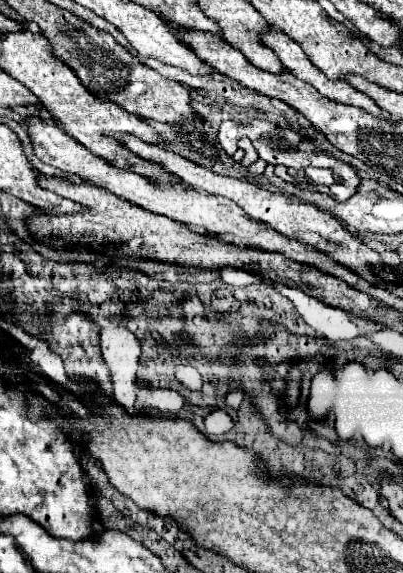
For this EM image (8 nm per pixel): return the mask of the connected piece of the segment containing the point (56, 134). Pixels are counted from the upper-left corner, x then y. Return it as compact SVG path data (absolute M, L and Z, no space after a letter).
M27 117L27 133L33 141L33 147L35 147L35 155L43 161L43 163L49 163L65 173L71 173L71 175L77 175L81 177L83 181L87 183L93 183L97 187L105 187L107 191L139 205L139 207L145 207L157 215L165 215L169 219L175 219L179 223L185 223L187 227L191 227L193 231L197 233L207 233L207 235L213 235L217 239L225 239L225 241L231 241L235 245L241 245L241 247L253 247L253 249L263 249L263 251L277 251L281 255L285 255L287 259L293 259L293 261L299 261L299 263L309 263L325 273L331 273L331 275L337 275L341 279L345 279L349 285L361 289L361 291L369 291L369 287L375 283L369 283L365 279L359 279L357 275L353 275L349 269L341 267L339 263L335 263L333 259L325 257L319 249L311 247L311 245L305 245L297 239L291 239L287 235L281 235L279 231L273 231L271 227L265 227L265 223L257 223L257 219L249 219L249 215L245 215L245 211L241 211L241 207L237 207L233 201L225 199L225 197L217 197L217 195L205 195L205 193L199 193L191 187L181 187L181 185L157 185L133 171L121 171L121 169L115 169L111 167L109 163L105 163L103 159L95 157L91 151L87 151L81 143L77 143L73 137L69 137L61 127L57 125L45 125L41 123L39 119L33 119L33 117Z

